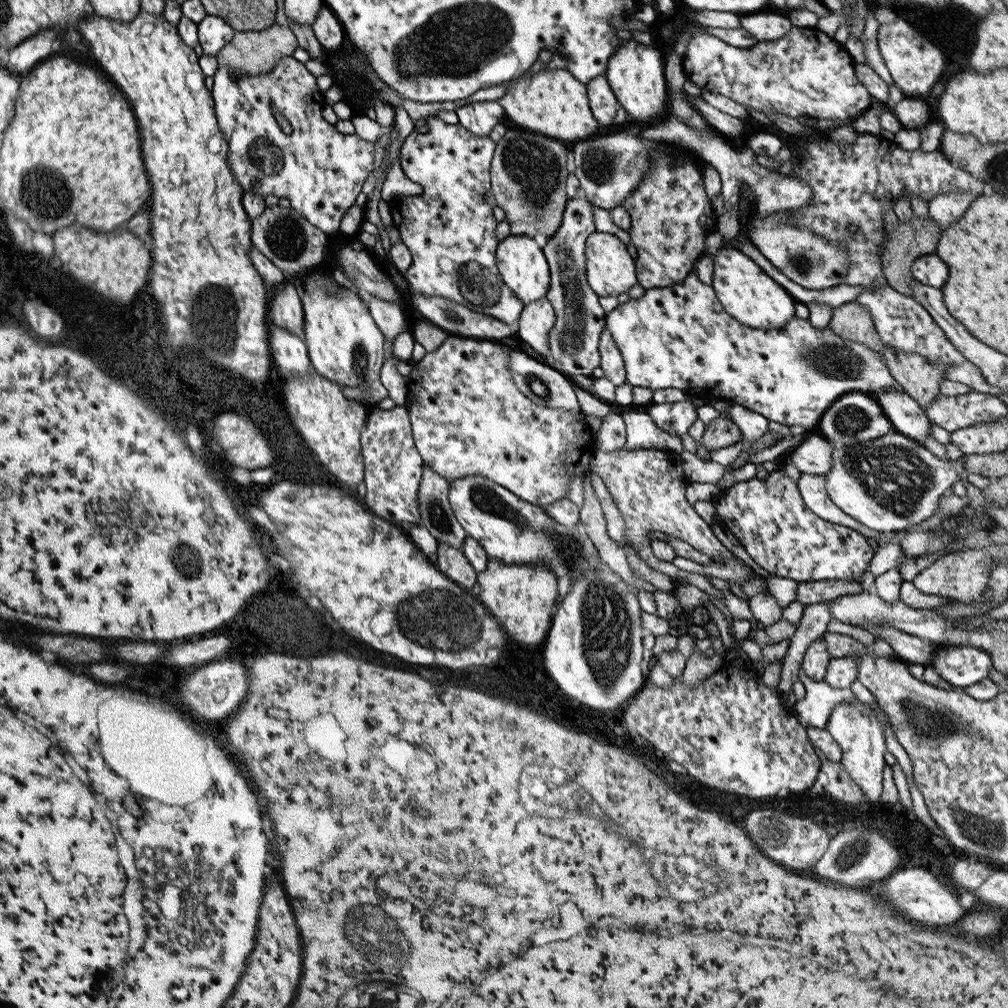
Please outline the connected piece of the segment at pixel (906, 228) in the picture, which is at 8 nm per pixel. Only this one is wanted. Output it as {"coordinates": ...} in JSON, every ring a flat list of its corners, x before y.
{"coordinates":[[914,214,910,222,899,220,894,230,892,230,892,234,890,232,886,233,886,244,884,244,881,259,883,275,894,290,904,294,906,297,913,298,909,282,916,281,911,273,911,264,916,259,920,259,920,256,932,255,932,252,936,250,940,234,934,234,934,232,938,230,938,226,939,224,931,217,923,219]]}

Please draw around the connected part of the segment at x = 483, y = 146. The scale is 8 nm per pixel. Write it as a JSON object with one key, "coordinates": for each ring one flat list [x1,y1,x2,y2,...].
{"coordinates":[[433,116,427,121,427,128,413,131,399,149,402,171,406,178,421,186,421,193,396,195,388,200,393,226,412,255,412,264,405,272,400,272,397,279,409,291,449,298,480,315,488,314,515,328,524,304,502,280,495,257,499,244,496,240,498,222,492,210,497,202,491,191,490,166,496,143,490,138,474,136,459,123,446,124]]}

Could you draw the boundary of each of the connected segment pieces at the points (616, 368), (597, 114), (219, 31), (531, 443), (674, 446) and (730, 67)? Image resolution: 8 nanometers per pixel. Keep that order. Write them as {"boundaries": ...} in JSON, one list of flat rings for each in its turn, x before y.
{"boundaries":[[[607,326,600,333,599,355,599,366,604,372,604,377,613,382,615,388,626,384,625,364]],[[596,76,585,85,594,119,604,130,613,128,614,118,621,105,612,92,608,79,605,76]],[[206,13,197,24,199,43,203,54,215,56,232,40,236,31,223,18]],[[450,336,432,352,427,352,425,356,413,363,413,369,408,376,408,396,406,407,409,412,411,422,412,436,417,451,420,453,424,464,428,465,436,474,444,477,450,482,457,478,464,478,466,475,482,475,492,480,492,482,507,488,522,500,528,501,536,506,545,506,552,504,557,500,567,498,569,491,569,482,574,478,582,478,586,473,591,473,591,458,597,451,593,441,592,431,588,428,586,421,577,421,577,418,571,412,561,408,546,408,534,404,529,398,526,398,515,386,510,367,509,350,500,344,500,342,486,342,482,340,464,340,462,337]],[[617,409,626,425,626,444,630,449,656,449,662,451,684,451,682,439,675,434,668,434,655,425,645,412,623,411]],[[790,27,784,36,748,48,730,46,716,36,698,31,688,39,682,59,684,72,701,89,728,96,746,110,758,110,767,116,774,112,794,119,808,116,822,120,855,120,871,108,871,94,856,78,852,57,844,46,817,27]]]}

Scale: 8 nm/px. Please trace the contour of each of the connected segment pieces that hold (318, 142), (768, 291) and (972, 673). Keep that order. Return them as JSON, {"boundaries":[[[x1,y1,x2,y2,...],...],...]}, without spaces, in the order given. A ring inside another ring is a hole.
{"boundaries":[[[292,56,284,57,270,72,249,76,238,74,229,66,220,66,213,75,212,98,216,121,228,144,228,164,235,180,245,190,265,196,291,200,291,206,310,224,330,236,340,232,340,223,349,206,356,202,370,173,374,171,375,144,356,134,340,134,334,125,324,120,322,111,327,105,324,92,318,89,316,77,304,64],[272,108,289,122,286,129,272,115]],[[718,235,711,236,706,250,713,259,712,286,724,310,750,328,781,329,792,317,797,300,759,264,733,248,723,248]],[[973,646,940,648,940,652,929,662,944,680,958,688,972,686,988,678,988,672,993,668,992,657]]]}

